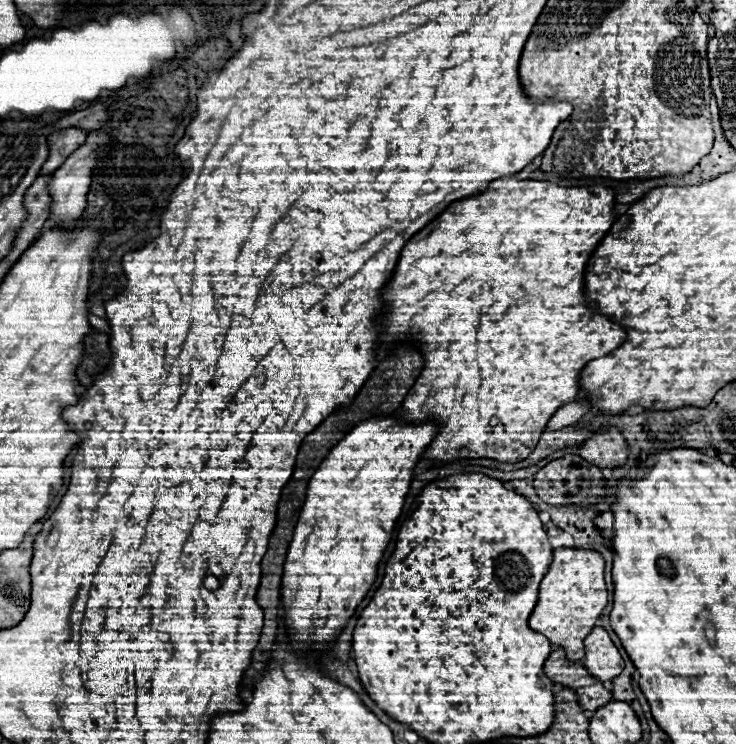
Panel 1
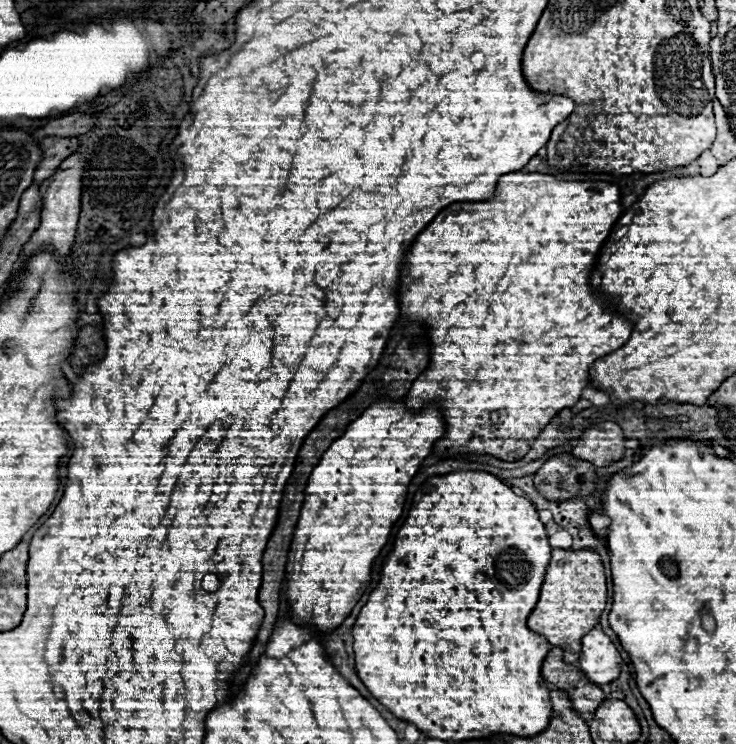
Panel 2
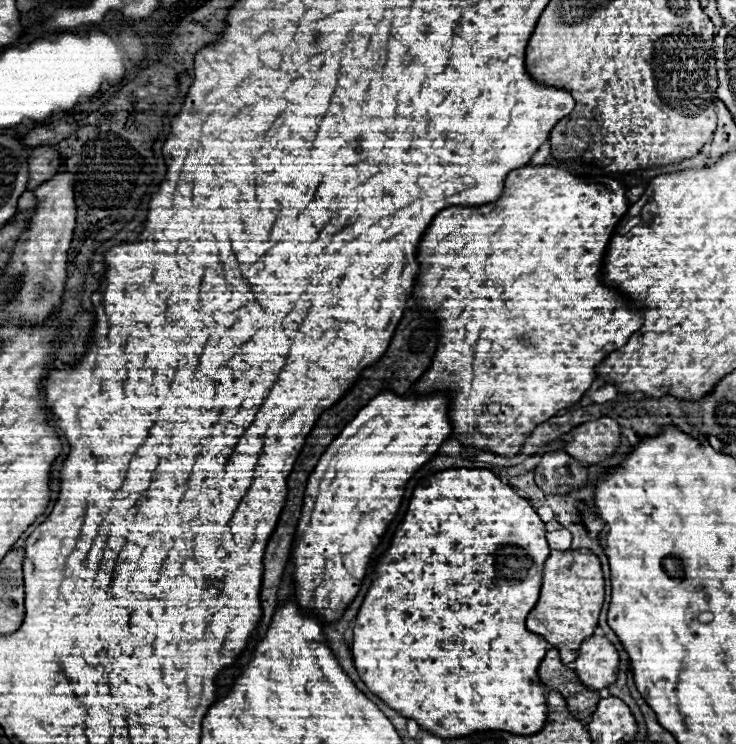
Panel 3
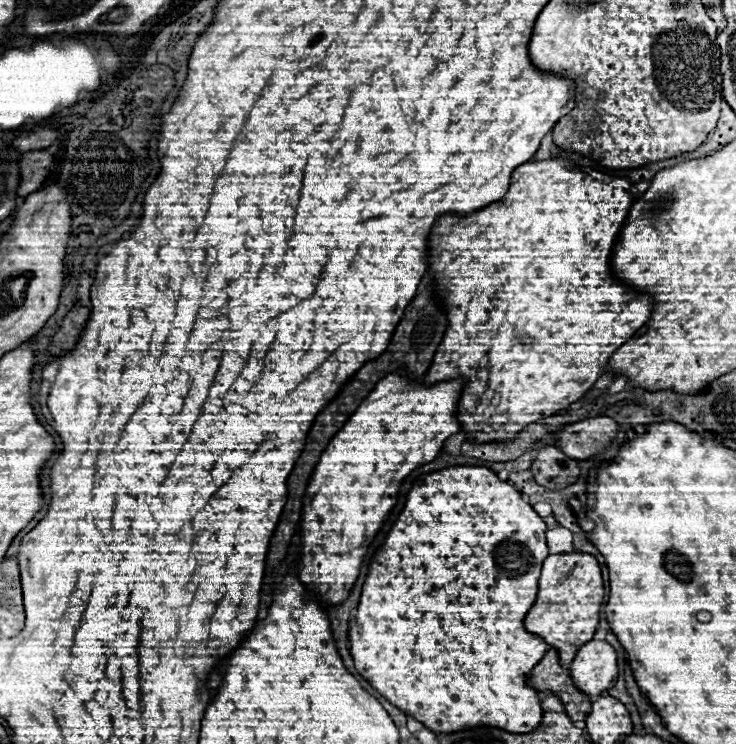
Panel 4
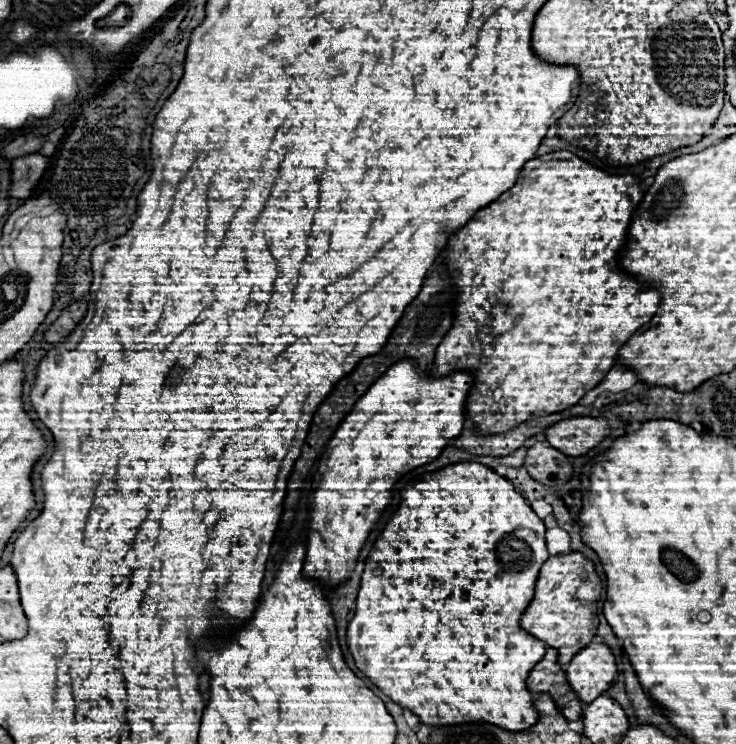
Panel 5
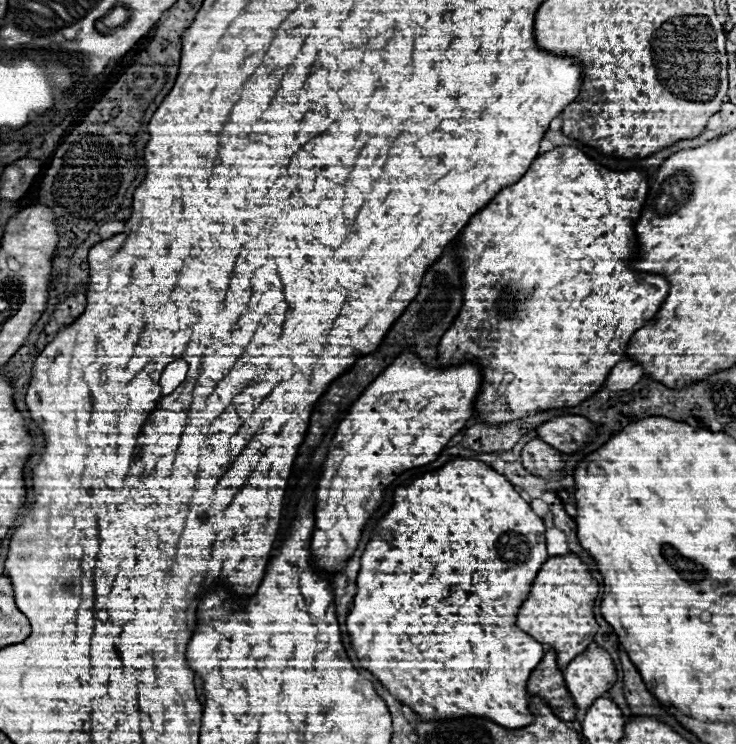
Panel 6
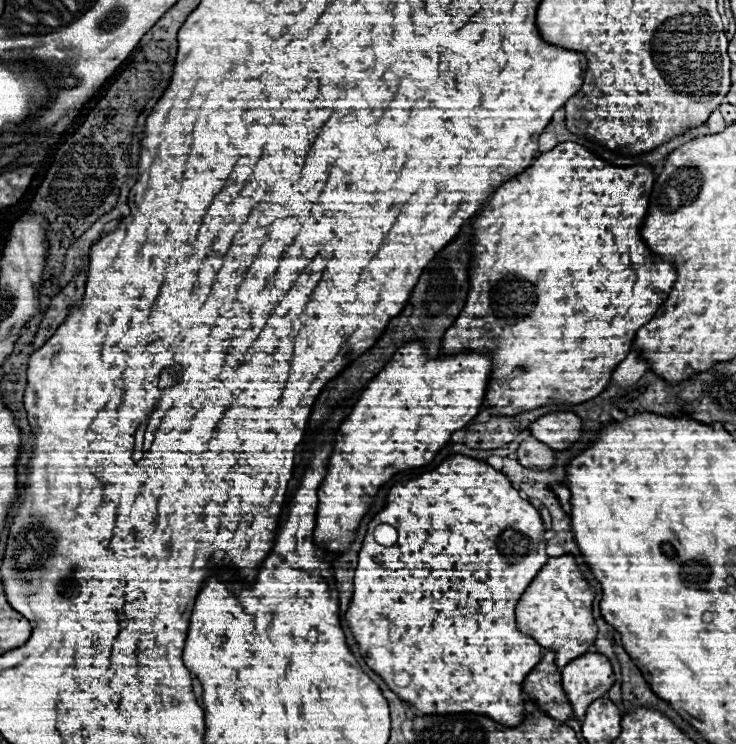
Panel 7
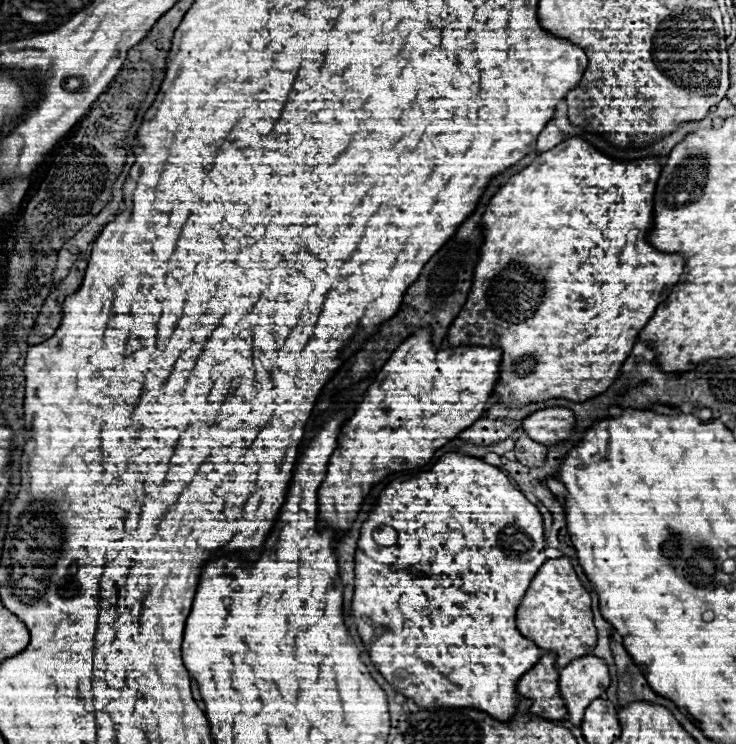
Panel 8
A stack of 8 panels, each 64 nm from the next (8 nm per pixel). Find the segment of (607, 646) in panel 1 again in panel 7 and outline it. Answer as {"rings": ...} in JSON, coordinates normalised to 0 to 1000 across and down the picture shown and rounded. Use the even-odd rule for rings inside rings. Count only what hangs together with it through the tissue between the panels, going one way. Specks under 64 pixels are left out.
{"rings":[[[796,876],[764,901],[766,930],[777,946],[780,968],[791,968],[796,952],[818,938],[834,919],[832,892],[813,876]]]}

